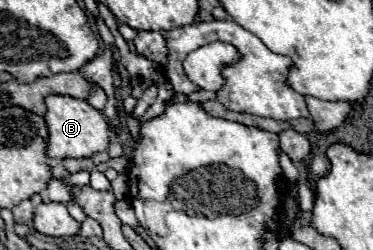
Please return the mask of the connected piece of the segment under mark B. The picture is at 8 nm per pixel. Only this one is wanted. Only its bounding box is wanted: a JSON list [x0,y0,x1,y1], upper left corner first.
[44,94,110,158]

